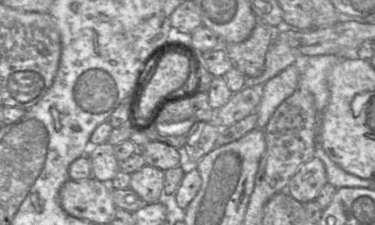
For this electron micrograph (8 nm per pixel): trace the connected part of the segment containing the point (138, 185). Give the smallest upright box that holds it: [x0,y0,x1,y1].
[130,165,165,204]

